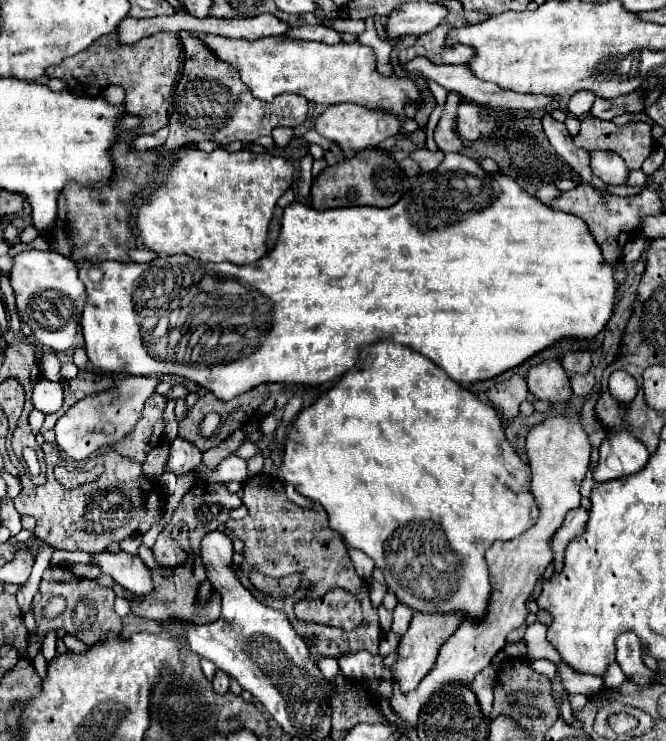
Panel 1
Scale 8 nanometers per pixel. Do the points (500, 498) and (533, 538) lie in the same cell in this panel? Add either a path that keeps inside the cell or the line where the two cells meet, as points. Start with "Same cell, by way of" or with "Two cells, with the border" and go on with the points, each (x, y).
Two cells, with the border (488, 569), (485, 552), (495, 542), (515, 539), (518, 535), (531, 529), (539, 519), (539, 505), (531, 490), (532, 472), (526, 459)

